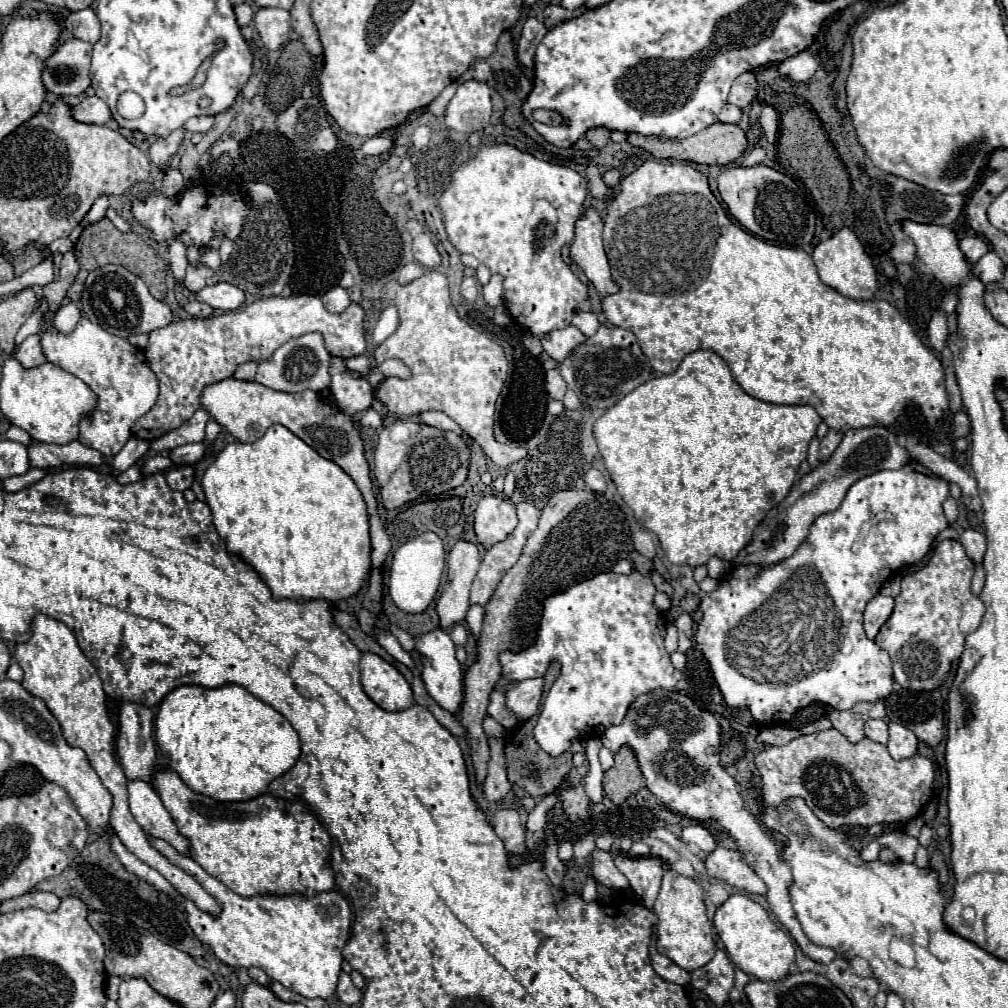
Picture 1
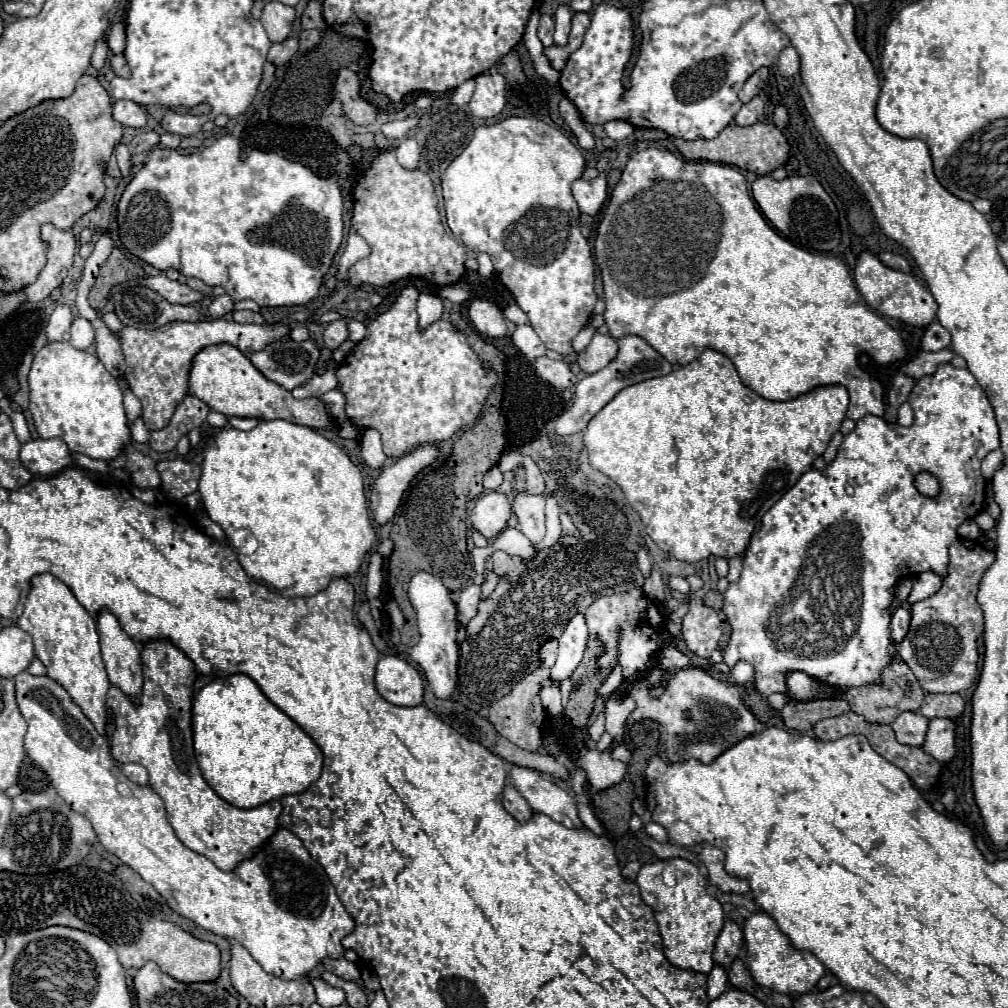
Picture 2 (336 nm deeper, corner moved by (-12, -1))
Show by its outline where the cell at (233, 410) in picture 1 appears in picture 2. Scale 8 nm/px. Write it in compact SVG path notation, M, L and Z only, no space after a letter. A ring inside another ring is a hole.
M230 343L208 345L200 349L192 359L188 389L192 395L200 397L210 409L224 413L226 417L258 417L258 419L284 419L296 425L306 425L312 429L328 427L328 415L320 399L294 399L290 391L282 389L274 381L268 381L248 357Z

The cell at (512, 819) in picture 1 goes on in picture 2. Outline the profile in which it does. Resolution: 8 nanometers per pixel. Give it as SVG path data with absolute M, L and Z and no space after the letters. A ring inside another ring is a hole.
M506 785L504 787L504 793L502 793L502 803L504 803L504 809L520 823L528 821L532 817L532 809L530 805L524 801L524 797L520 797L520 793L512 787L512 785Z

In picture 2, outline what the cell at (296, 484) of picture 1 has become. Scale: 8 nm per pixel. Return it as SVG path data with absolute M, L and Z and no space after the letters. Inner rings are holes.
M284 419L260 421L250 431L224 427L204 451L198 491L208 517L224 529L226 537L233 533L230 545L244 571L284 597L314 595L334 577L354 575L376 539L360 469L316 429Z

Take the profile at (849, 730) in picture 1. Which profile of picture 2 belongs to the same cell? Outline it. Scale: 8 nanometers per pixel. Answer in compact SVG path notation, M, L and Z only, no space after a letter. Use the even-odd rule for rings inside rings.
M892 661L890 665L886 665L882 669L880 681L870 683L870 685L862 685L862 687L852 687L852 689L846 691L850 709L858 715L864 715L866 721L880 723L880 725L892 723L904 711L914 711L916 713L922 705L924 695L926 695L924 689L920 687L918 679L914 677L914 673L910 671L910 667L904 661Z

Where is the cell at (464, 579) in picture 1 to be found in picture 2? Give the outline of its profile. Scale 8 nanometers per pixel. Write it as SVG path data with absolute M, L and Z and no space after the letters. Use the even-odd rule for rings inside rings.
M488 491L478 497L470 513L470 521L484 537L492 539L506 527L510 515L512 515L510 499L504 493Z

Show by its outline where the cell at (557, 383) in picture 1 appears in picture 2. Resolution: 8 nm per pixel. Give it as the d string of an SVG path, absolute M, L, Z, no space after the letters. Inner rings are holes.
M538 357L534 367L536 367L538 377L556 389L566 389L578 381L564 361L552 361L548 357Z

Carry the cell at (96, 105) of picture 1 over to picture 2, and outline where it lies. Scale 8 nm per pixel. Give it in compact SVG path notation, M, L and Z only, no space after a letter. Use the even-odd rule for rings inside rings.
M120 99L114 103L114 111L112 115L116 117L116 121L120 121L126 127L144 127L148 123L148 113L142 105L128 101L128 99Z

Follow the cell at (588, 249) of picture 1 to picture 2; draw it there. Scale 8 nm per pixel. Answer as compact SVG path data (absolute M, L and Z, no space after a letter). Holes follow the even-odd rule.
M600 173L596 179L576 179L572 183L572 195L580 207L582 213L586 215L596 215L606 201L606 175Z

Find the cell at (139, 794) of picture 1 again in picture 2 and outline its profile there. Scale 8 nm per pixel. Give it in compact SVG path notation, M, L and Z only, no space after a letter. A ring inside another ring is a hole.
M126 763L126 765L122 765L122 773L130 781L134 781L138 785L148 785L148 771L140 763Z

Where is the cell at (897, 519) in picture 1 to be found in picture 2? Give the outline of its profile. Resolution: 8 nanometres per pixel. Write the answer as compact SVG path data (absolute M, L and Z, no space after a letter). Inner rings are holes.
M944 363L944 365L938 365L938 369L932 375L918 379L918 383L914 385L914 389L910 393L910 403L914 409L914 423L910 427L902 427L898 423L888 423L876 415L866 415L860 421L856 421L856 429L844 437L834 461L828 463L822 471L816 471L816 469L806 471L798 479L798 483L788 493L784 493L784 497L780 501L776 501L776 505L772 505L772 509L762 517L760 529L752 535L752 541L744 555L742 575L736 583L730 583L730 587L724 593L722 611L728 617L728 623L732 625L732 637L730 637L728 647L724 649L724 663L728 663L728 667L734 667L738 659L752 663L752 667L756 671L754 685L760 695L768 697L770 693L786 693L786 675L790 671L804 671L814 679L820 679L828 685L842 687L842 689L862 687L862 685L876 681L876 677L880 677L880 669L884 669L884 665L888 665L888 661L892 661L892 657L896 653L894 643L890 639L890 617L892 617L890 605L894 599L896 581L900 577L916 577L924 571L932 571L940 577L946 577L948 575L948 547L952 545L952 541L958 539L956 529L966 519L974 519L984 509L986 481L980 473L980 463L990 451L1000 447L994 409L992 409L984 389L978 385L978 381L974 379L974 375L968 369L958 369L950 363ZM922 471L928 471L938 479L940 493L936 497L926 497L926 495L918 493L918 489L914 487L914 477Z

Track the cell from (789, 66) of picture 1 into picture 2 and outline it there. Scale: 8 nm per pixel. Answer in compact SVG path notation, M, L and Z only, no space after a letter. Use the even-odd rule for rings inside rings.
M792 45L784 47L780 51L780 57L778 57L778 69L784 77L792 77L800 71L800 57L796 53L796 49Z

